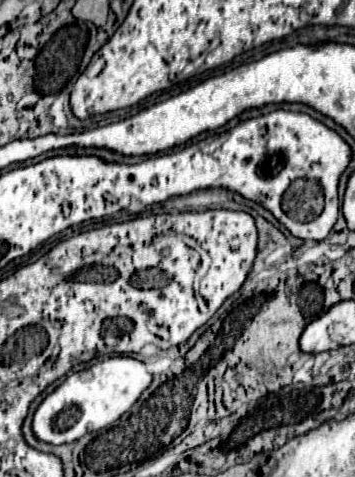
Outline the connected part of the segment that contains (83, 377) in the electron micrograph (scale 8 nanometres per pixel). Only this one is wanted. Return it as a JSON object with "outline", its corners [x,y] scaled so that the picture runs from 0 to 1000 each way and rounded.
{"outline":[[[321,746],[259,763],[225,780],[197,784],[101,860],[96,868],[96,910],[141,931],[214,927],[231,914],[287,901],[355,868],[400,822],[428,805],[428,784],[406,759],[366,746]]]}

